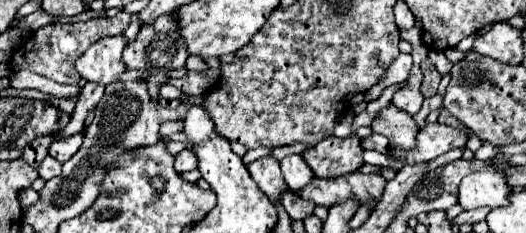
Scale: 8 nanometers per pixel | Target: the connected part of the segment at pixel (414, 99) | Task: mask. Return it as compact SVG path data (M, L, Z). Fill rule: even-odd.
M413 66L411 76L409 76L409 84L393 94L393 106L397 106L399 110L405 110L409 116L415 116L421 110L421 102L423 102L423 96L419 92L421 78L423 78L421 68Z

